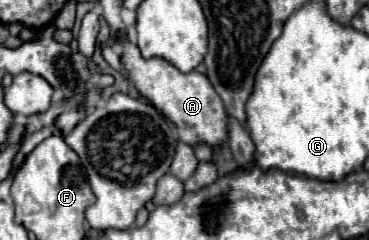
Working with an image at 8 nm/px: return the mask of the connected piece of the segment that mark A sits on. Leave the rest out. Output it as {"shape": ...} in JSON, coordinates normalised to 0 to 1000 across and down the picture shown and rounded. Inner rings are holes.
{"shape":[[[320,133],[320,167],[336,200],[331,267],[341,292],[341,325],[363,342],[374,383],[401,408],[461,508],[477,517],[482,533],[482,575],[499,600],[526,608],[569,608],[569,617],[596,617],[607,583],[618,575],[618,475],[607,458],[607,433],[596,400],[580,383],[575,350],[553,308],[509,300],[493,308],[482,283],[472,283],[461,258],[439,242],[407,242],[390,250],[379,233],[379,208],[369,183],[358,183],[347,158],[336,158],[331,133]]]}

